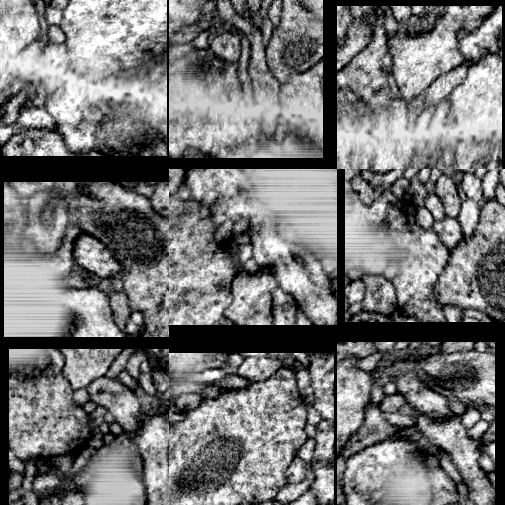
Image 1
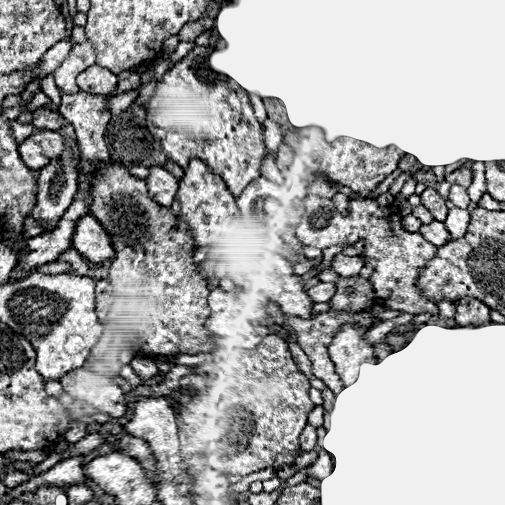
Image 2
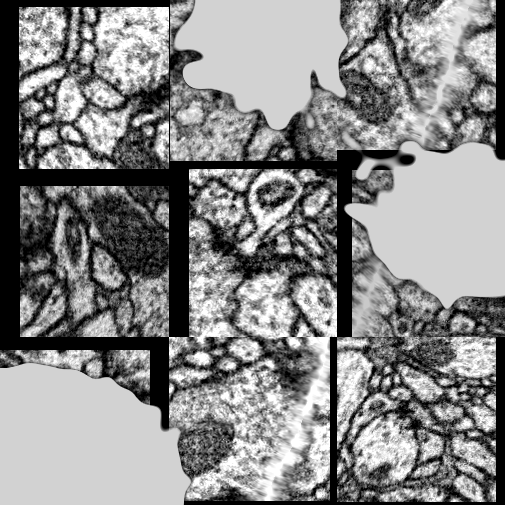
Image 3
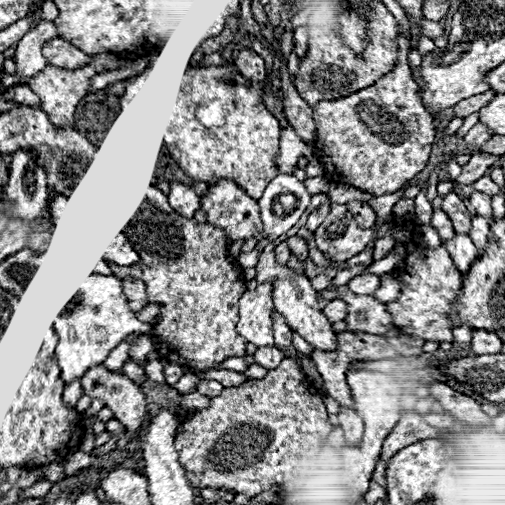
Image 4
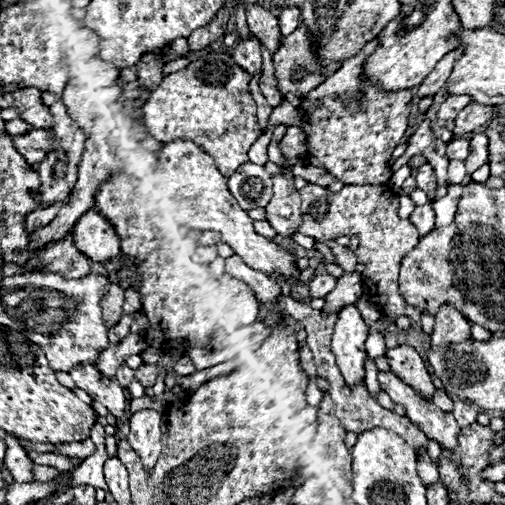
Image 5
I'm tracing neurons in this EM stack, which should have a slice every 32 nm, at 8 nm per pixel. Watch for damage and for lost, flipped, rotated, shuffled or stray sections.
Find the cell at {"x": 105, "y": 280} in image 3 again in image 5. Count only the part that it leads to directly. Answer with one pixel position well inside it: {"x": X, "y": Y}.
{"x": 96, "y": 237}

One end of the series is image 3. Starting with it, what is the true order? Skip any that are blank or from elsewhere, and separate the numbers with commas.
3, 4, 1, 2, 5

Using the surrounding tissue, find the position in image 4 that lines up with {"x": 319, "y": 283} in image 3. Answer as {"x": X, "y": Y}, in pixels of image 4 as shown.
{"x": 297, "y": 286}

